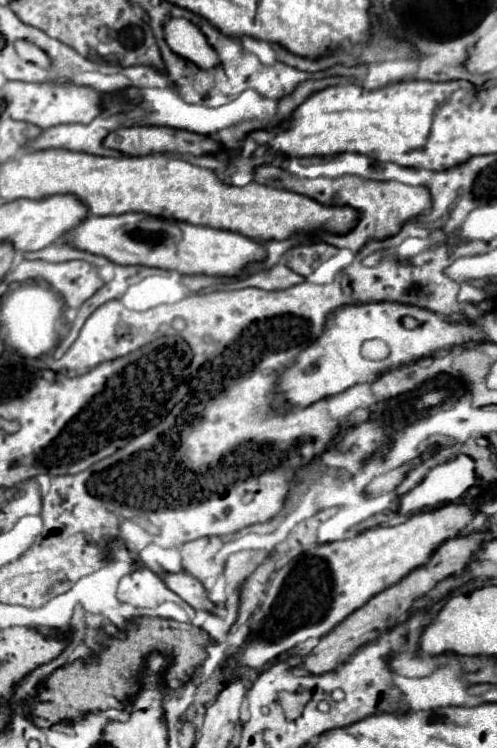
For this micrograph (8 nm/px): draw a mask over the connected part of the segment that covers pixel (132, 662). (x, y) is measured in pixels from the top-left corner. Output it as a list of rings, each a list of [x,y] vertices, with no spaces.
[[[135,617],[125,629],[125,637],[109,637],[109,647],[105,647],[93,661],[73,661],[55,669],[43,683],[39,683],[37,695],[27,701],[27,719],[37,727],[51,727],[59,721],[75,721],[81,715],[97,709],[123,709],[129,697],[137,691],[137,673],[141,669],[143,657],[149,651],[173,653],[173,663],[167,669],[165,681],[167,689],[173,689],[187,681],[195,669],[205,661],[203,643],[207,633],[191,623],[177,623],[161,617]]]

